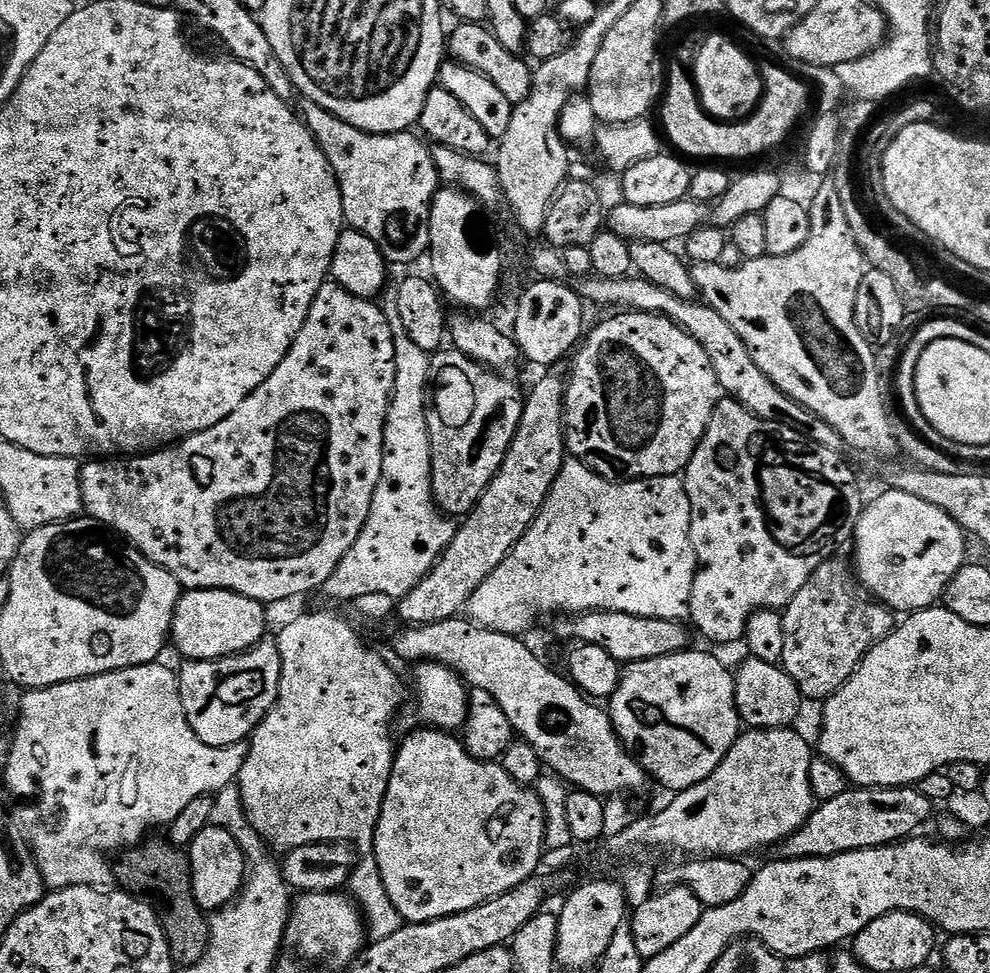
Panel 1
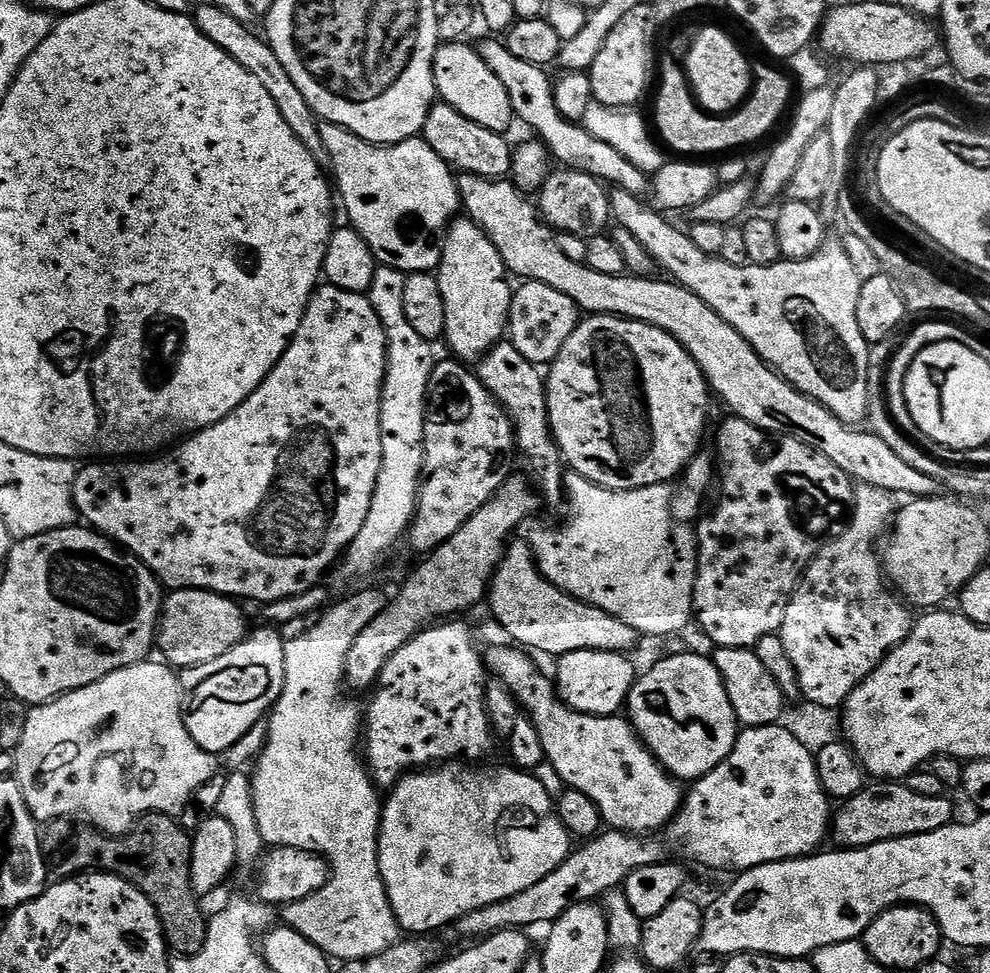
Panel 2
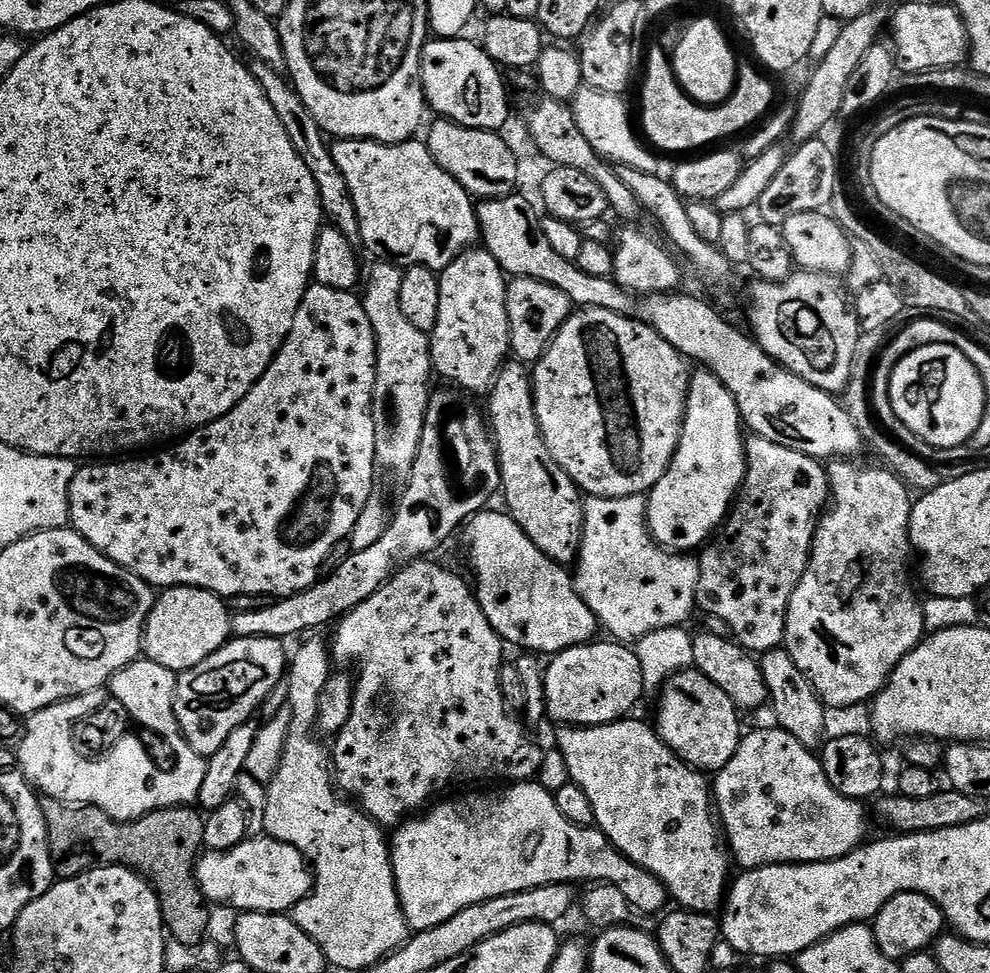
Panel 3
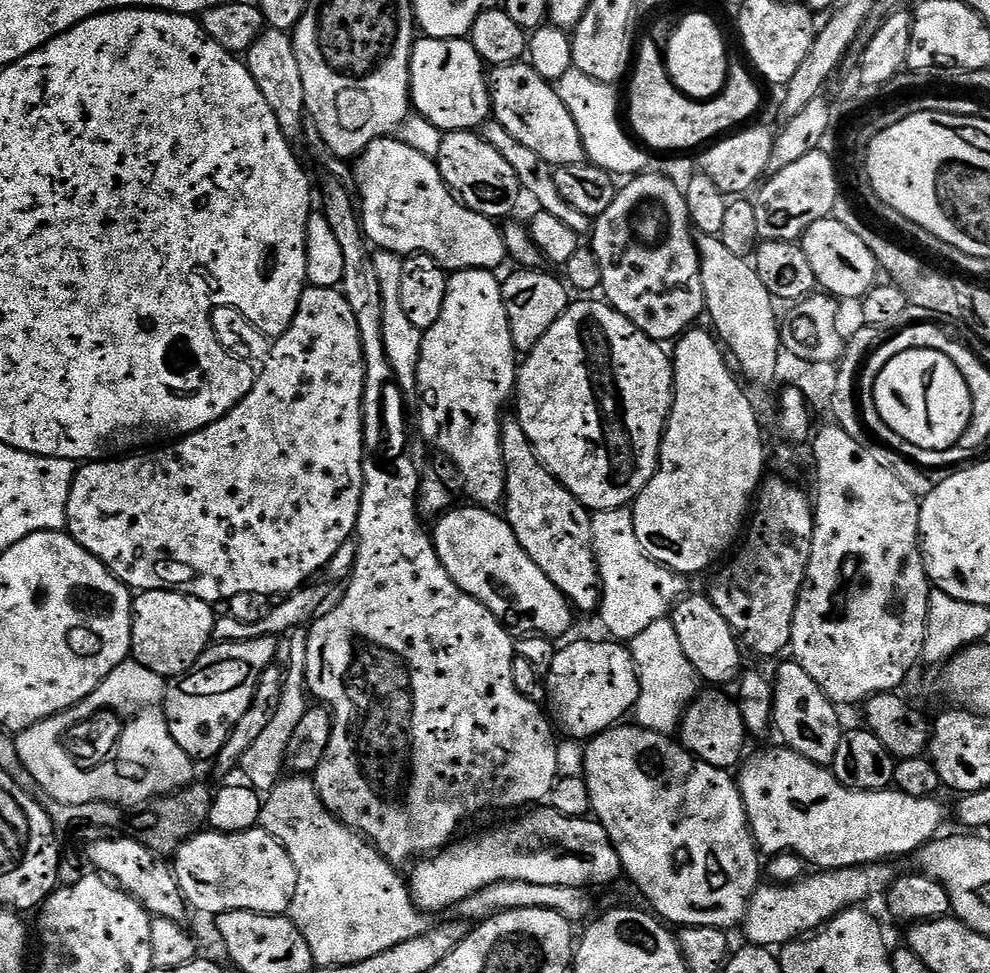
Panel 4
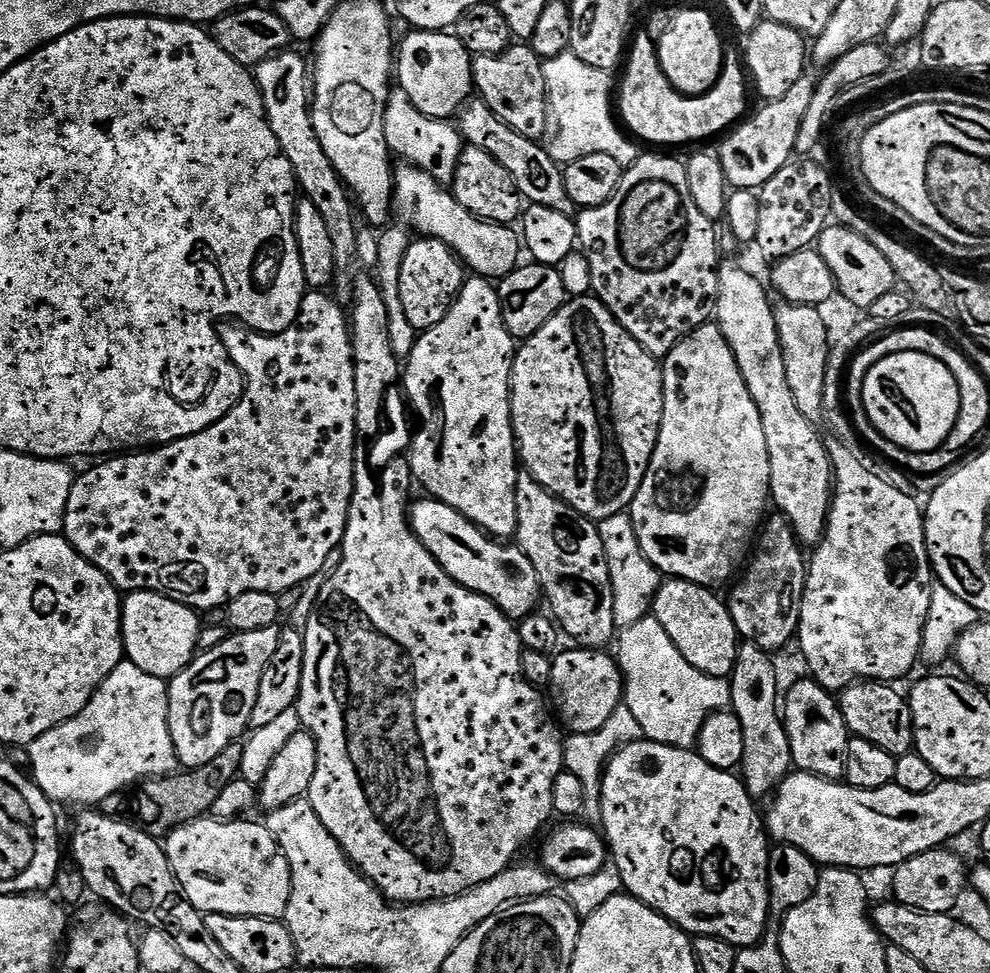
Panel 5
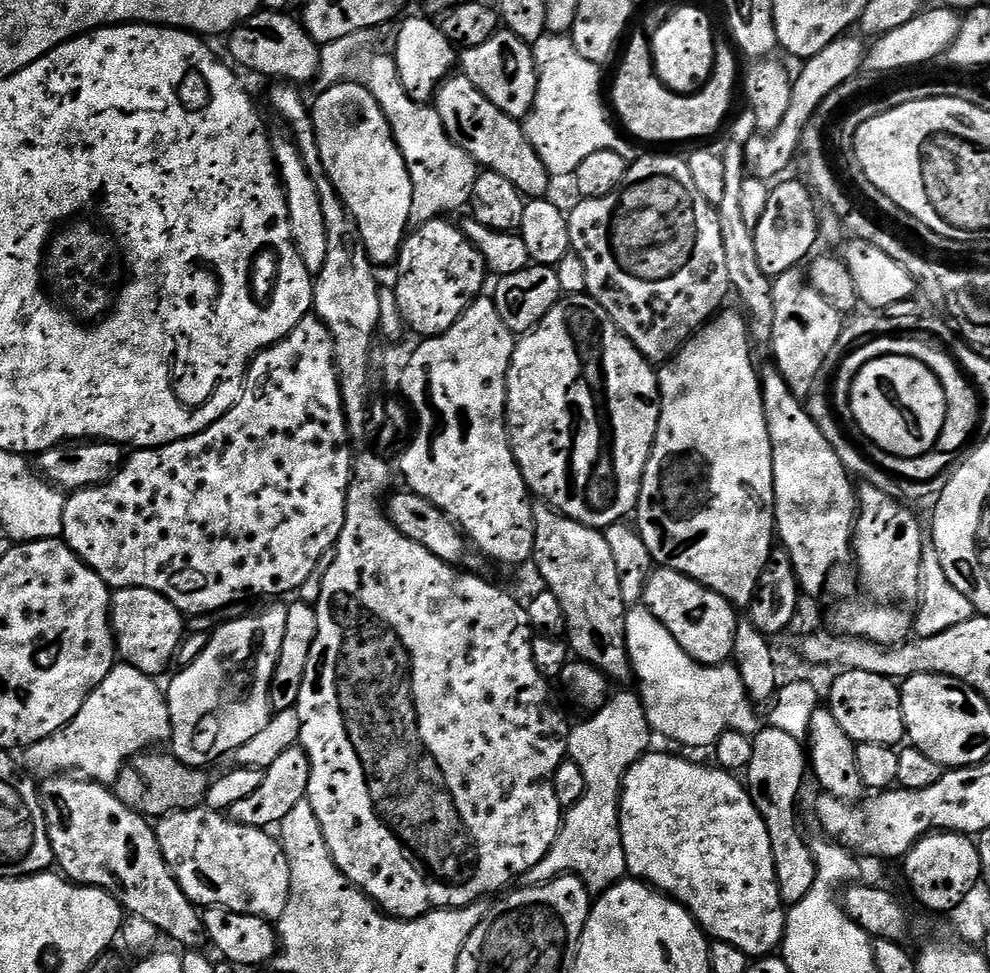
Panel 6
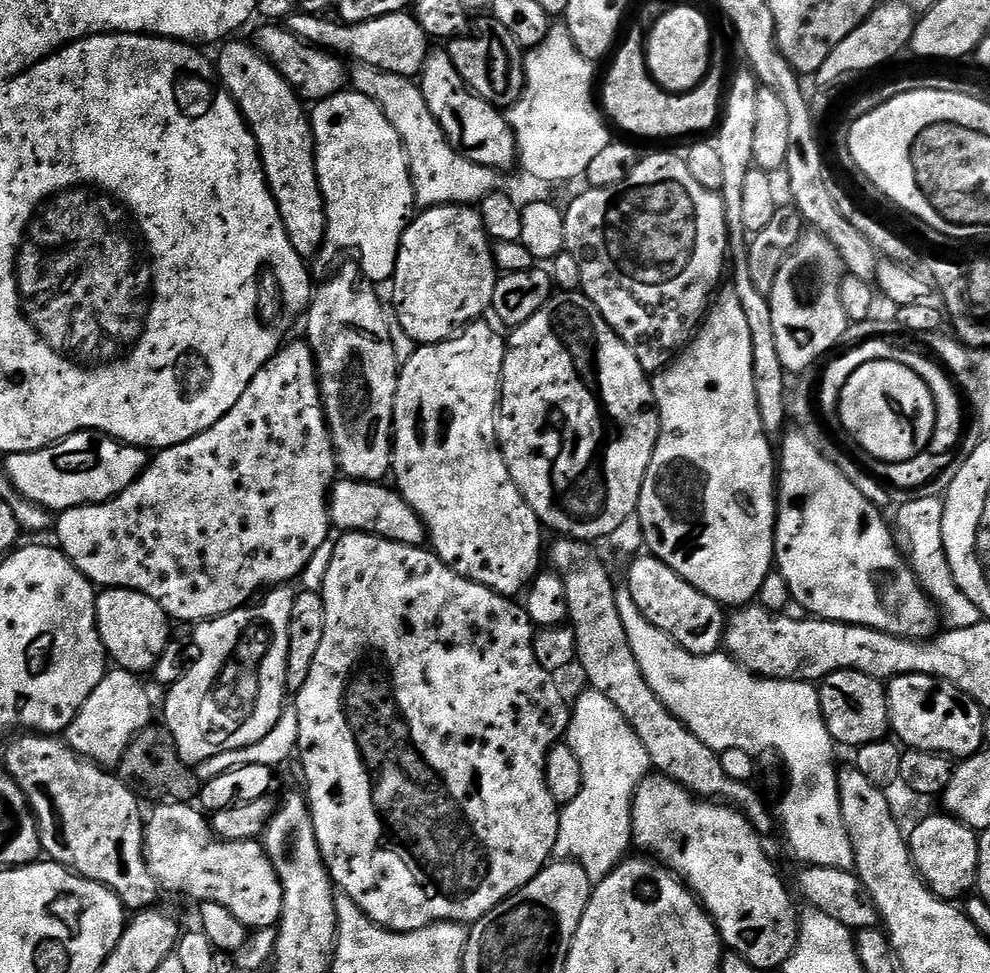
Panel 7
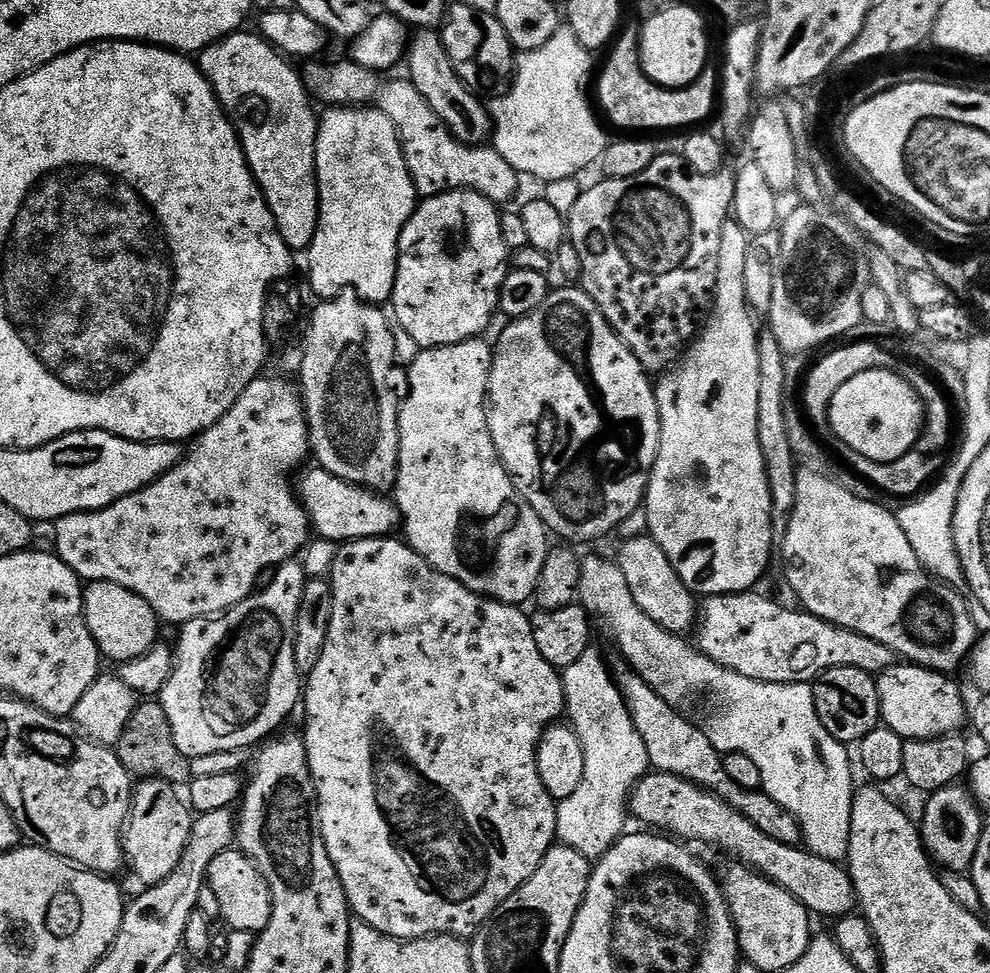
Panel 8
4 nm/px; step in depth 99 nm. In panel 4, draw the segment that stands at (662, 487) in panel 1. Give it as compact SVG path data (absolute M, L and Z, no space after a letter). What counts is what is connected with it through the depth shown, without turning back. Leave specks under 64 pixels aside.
M627 507L595 513L592 517L592 549L596 552L596 569L600 572L600 606L598 617L608 627L607 635L616 642L630 642L646 626L654 626L654 622L665 619L676 606L676 601L685 595L685 577L673 572L657 560L652 560L644 553L638 542L638 534L634 534L634 522L631 511Z

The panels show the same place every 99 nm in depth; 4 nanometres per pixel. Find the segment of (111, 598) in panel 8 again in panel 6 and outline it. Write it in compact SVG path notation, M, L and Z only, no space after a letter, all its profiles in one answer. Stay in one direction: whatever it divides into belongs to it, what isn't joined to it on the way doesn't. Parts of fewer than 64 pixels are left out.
M115 589L112 598L112 633L116 636L119 659L142 670L142 674L160 678L168 667L173 667L180 641L186 635L184 620L185 613L154 590Z

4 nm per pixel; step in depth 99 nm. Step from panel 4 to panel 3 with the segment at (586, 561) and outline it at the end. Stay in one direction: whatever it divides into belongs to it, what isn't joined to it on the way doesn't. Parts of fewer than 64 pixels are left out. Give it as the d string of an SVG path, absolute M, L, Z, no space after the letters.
M508 362L496 374L490 391L487 393L488 412L486 419L491 427L491 434L496 443L497 456L500 459L500 486L502 497L508 505L506 511L514 522L528 535L530 542L542 550L553 563L568 566L580 555L580 543L584 540L584 502L585 497L579 488L554 462L554 454L550 454L550 446L546 446L546 438L542 436L538 414L534 406L534 386L529 365L523 362Z

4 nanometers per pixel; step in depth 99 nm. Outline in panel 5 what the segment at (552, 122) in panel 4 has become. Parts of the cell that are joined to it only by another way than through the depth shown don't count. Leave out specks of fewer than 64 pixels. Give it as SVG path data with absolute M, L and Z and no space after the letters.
M520 42L507 48L501 56L478 56L472 62L472 83L479 99L506 126L518 134L534 141L541 139L544 131L550 128L548 114L548 91L544 77L544 65L534 49L527 43Z

